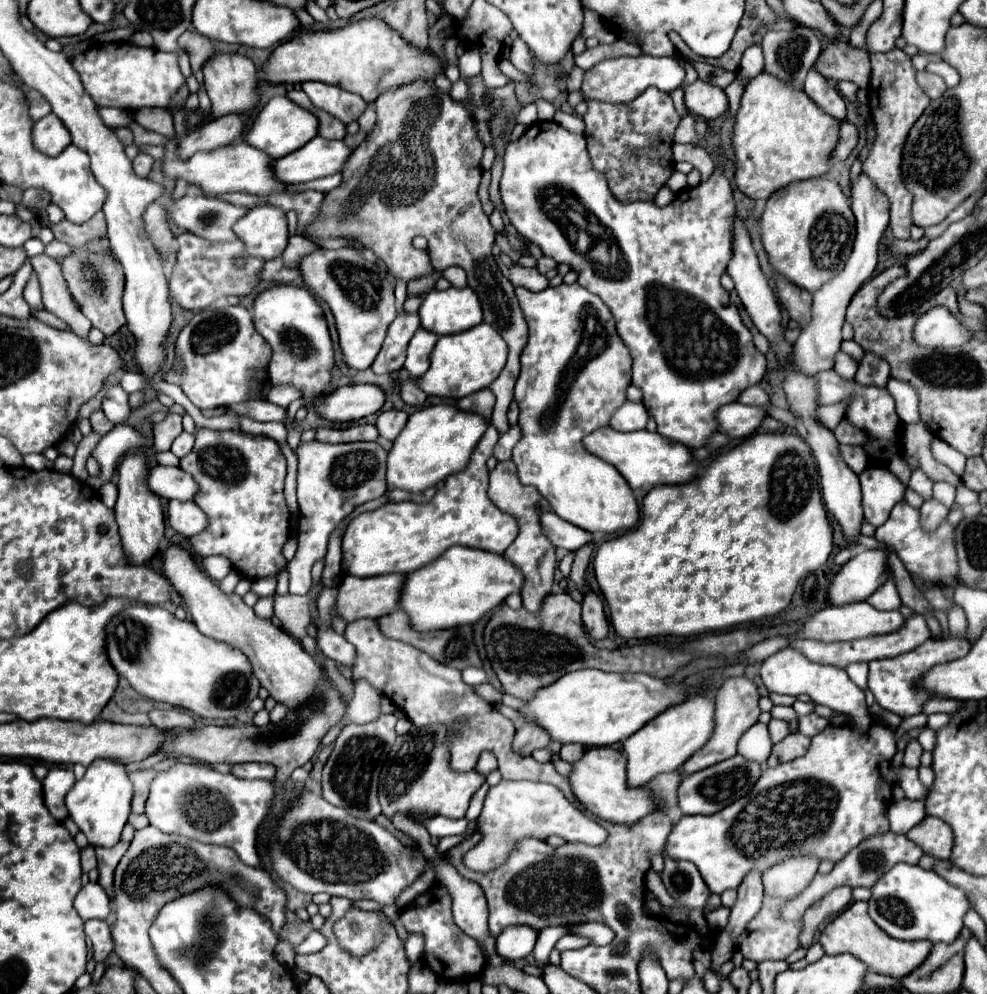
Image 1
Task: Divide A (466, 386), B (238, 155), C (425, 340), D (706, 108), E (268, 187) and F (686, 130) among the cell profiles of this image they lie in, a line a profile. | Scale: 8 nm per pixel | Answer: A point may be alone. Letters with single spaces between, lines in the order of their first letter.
A
B E
C
D
F

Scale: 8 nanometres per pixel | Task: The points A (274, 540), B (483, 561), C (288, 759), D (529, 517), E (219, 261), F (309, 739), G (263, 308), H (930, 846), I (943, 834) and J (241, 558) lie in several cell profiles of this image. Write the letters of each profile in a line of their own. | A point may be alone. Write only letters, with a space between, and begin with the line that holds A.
A J
B
C F
D
E
G
H I

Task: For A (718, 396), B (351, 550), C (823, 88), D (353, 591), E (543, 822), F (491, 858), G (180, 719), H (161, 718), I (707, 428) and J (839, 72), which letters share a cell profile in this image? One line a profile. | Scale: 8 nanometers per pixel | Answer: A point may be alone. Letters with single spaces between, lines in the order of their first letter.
A I
B
C
D
E F
G H
J

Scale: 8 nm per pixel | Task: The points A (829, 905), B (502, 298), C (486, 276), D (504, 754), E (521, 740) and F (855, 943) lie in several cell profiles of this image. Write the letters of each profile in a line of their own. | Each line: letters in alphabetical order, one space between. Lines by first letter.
A
B C
D
E
F

